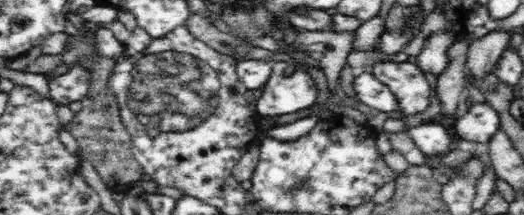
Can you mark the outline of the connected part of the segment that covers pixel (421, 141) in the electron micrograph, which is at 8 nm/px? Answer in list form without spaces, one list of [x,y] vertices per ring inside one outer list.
[[[427,121],[410,128],[407,132],[418,149],[426,156],[441,156],[454,149],[450,147],[452,145],[450,134],[441,124]]]

